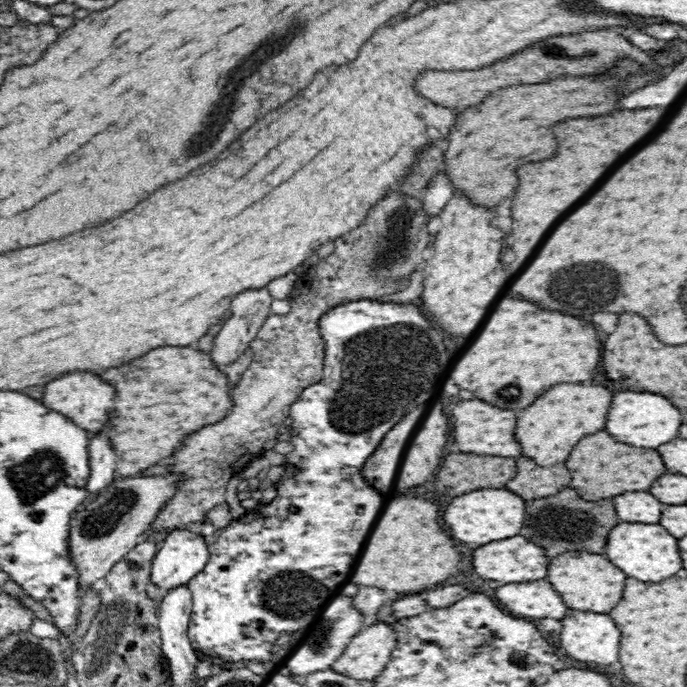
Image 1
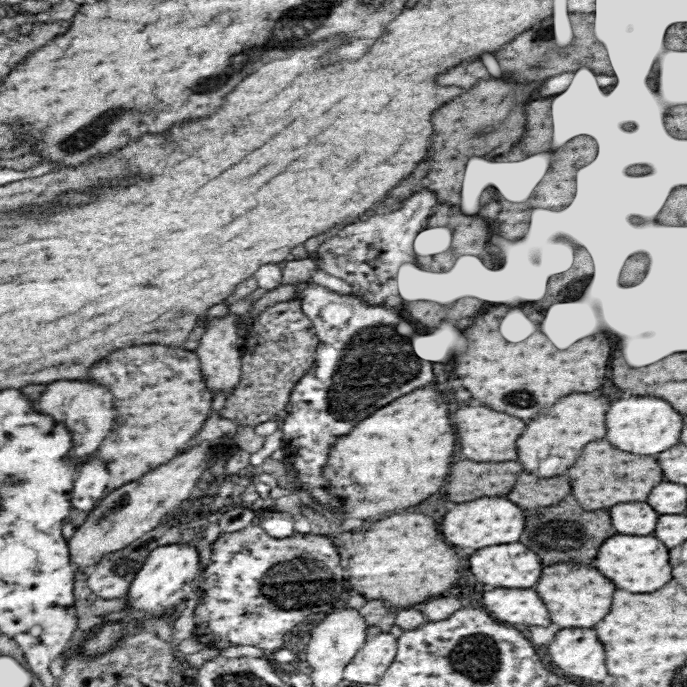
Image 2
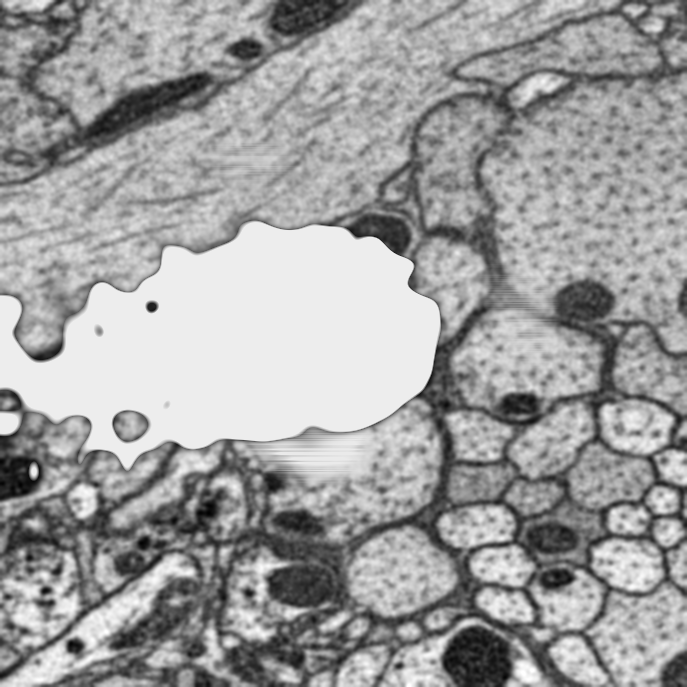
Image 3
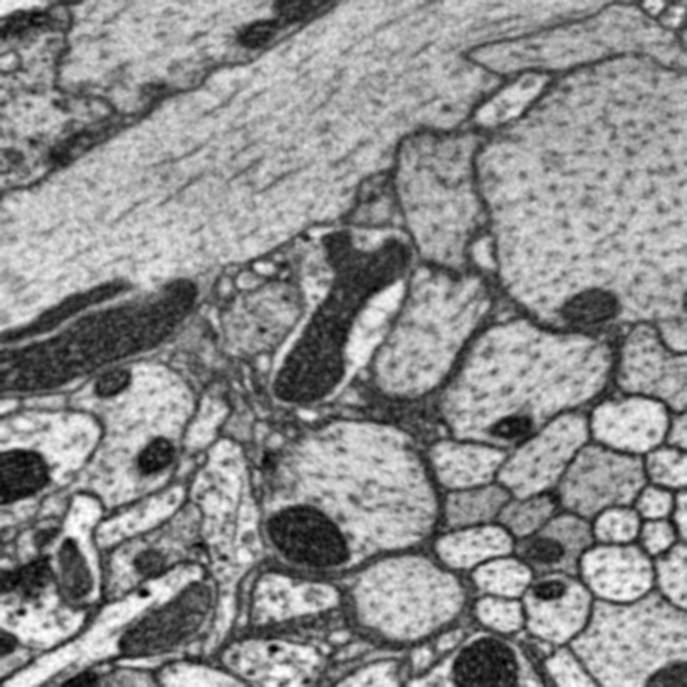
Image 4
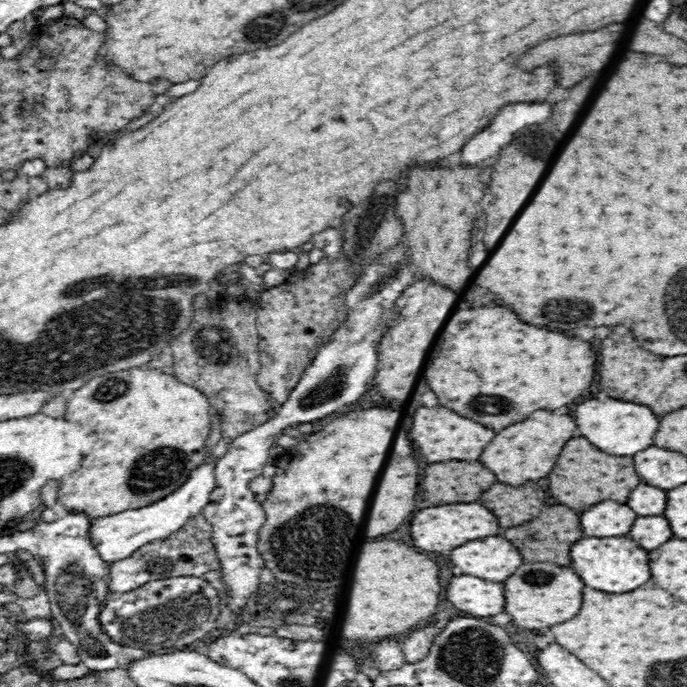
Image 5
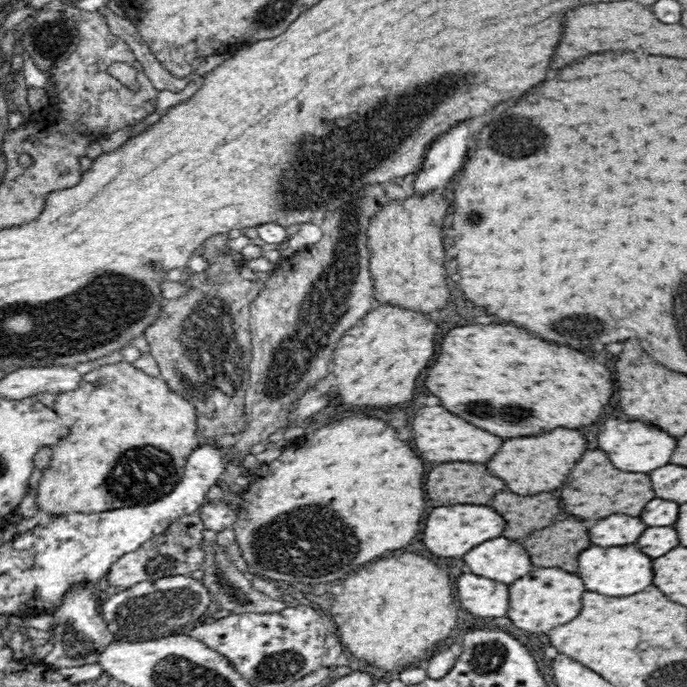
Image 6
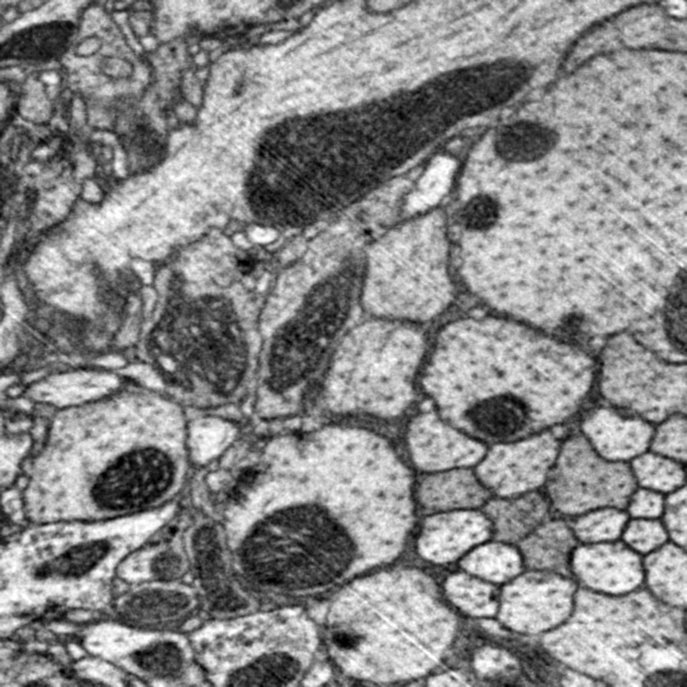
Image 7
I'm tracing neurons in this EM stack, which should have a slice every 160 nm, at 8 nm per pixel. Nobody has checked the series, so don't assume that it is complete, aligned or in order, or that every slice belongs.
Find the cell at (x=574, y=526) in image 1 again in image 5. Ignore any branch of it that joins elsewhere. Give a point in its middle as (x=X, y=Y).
(x=537, y=538)

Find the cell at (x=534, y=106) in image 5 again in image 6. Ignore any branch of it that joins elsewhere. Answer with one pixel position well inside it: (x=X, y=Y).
(x=443, y=159)

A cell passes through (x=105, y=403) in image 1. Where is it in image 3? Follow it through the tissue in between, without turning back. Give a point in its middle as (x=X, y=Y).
(x=53, y=443)

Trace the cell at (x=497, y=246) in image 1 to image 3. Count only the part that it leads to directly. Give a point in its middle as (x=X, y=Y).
(x=451, y=279)

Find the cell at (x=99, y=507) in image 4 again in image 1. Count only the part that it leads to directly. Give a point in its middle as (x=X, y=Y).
(x=102, y=457)

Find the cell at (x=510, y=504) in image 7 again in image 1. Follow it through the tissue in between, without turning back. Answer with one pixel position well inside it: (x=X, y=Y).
(x=534, y=482)

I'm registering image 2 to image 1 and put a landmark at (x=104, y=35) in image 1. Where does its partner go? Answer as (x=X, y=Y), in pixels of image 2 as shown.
(x=104, y=28)

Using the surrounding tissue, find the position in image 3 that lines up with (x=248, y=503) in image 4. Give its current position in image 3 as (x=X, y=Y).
(x=246, y=505)

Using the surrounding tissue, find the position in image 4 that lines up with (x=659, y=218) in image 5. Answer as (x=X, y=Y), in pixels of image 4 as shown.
(x=682, y=219)

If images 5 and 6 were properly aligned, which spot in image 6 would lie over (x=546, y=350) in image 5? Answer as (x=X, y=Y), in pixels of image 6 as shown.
(x=561, y=363)

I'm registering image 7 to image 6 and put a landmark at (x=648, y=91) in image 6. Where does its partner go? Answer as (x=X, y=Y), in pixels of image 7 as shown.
(x=647, y=89)

